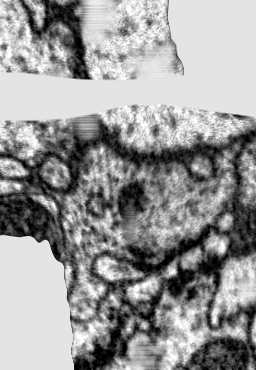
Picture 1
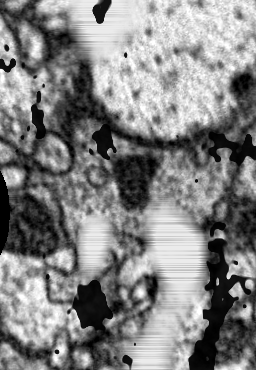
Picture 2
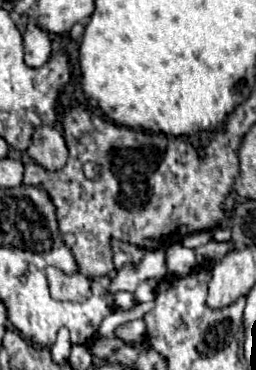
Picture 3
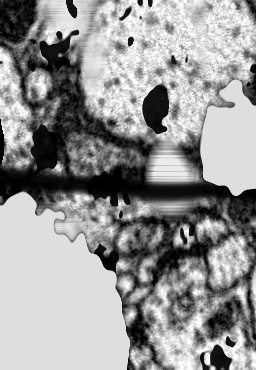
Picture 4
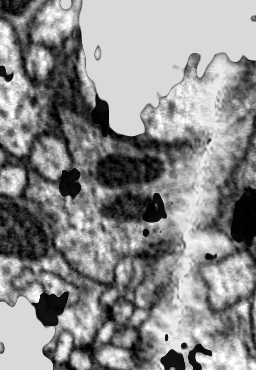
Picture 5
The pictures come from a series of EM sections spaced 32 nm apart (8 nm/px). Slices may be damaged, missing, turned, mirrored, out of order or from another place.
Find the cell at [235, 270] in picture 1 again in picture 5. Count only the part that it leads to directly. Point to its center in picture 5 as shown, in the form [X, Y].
[238, 277]

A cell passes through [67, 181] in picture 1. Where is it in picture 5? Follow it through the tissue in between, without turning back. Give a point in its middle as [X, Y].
[49, 156]

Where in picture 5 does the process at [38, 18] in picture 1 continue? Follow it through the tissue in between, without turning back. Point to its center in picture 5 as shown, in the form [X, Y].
[40, 62]

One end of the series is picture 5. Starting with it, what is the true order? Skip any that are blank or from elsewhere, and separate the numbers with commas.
5, 4, 3, 2, 1

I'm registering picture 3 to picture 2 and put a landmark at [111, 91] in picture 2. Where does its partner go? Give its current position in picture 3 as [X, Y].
[107, 85]

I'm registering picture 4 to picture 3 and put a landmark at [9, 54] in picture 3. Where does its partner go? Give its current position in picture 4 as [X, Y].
[10, 90]

